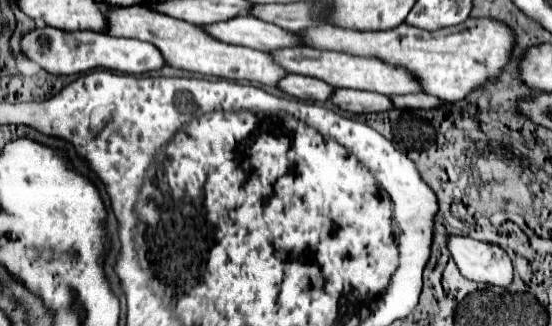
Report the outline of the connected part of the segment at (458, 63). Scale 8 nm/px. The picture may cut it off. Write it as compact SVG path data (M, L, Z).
M467 18L459 26L447 26L443 30L419 30L415 26L407 26L401 22L395 26L395 30L375 30L375 32L361 32L361 30L343 30L339 26L325 24L323 28L307 28L301 30L299 36L305 38L305 44L311 48L321 48L321 50L341 50L349 54L361 54L361 56L377 56L389 64L401 64L407 66L419 82L423 82L423 92L439 96L447 102L459 102L467 98L473 90L481 88L489 80L495 80L501 76L503 68L511 60L511 52L515 46L515 32L509 28L509 24L495 20L495 18Z

